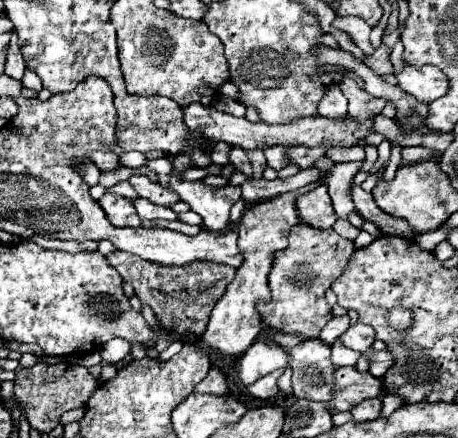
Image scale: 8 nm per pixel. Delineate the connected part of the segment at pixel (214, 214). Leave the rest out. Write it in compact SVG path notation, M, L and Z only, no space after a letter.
M159 158L159 160L151 160L145 164L149 170L153 170L157 174L157 184L167 188L167 190L173 190L177 192L179 200L189 204L189 208L193 212L197 212L201 218L203 218L203 226L209 228L211 232L223 232L229 224L229 210L231 206L241 198L241 188L233 186L233 184L227 184L227 186L221 186L221 188L215 188L215 186L207 186L203 180L183 180L181 174L173 174L173 164L169 158Z

